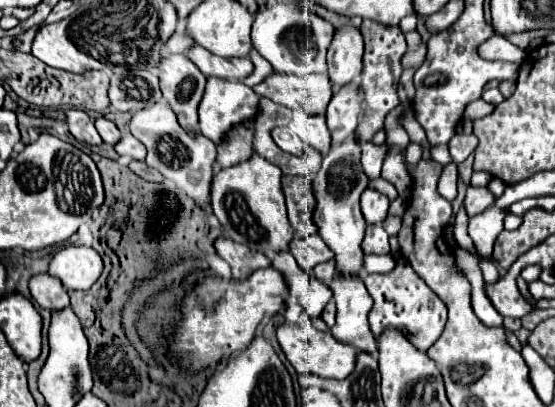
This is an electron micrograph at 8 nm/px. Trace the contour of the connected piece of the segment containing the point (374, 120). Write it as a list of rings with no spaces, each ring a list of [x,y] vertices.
[[[363,21],[361,35],[365,39],[363,73],[361,73],[361,85],[363,85],[363,95],[365,95],[365,113],[363,113],[363,121],[359,123],[353,137],[359,143],[367,143],[373,139],[373,135],[377,131],[383,129],[385,115],[399,105],[397,83],[399,83],[399,77],[403,71],[401,57],[407,51],[407,43],[405,43],[405,35],[401,29],[387,29],[385,25],[379,25],[377,21]]]

